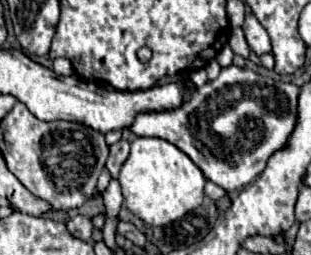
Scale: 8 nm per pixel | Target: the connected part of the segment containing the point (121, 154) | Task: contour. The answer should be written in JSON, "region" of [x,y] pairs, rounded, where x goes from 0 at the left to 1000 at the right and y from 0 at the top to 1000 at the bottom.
{"region":[[[402,545],[376,553],[376,561],[350,584],[344,663],[350,663],[350,678],[357,678],[357,694],[363,694],[363,702],[376,702],[376,694],[383,694],[383,655],[389,655],[389,647],[395,647],[395,631],[408,624],[408,608],[415,608],[415,553],[402,553]]]}

